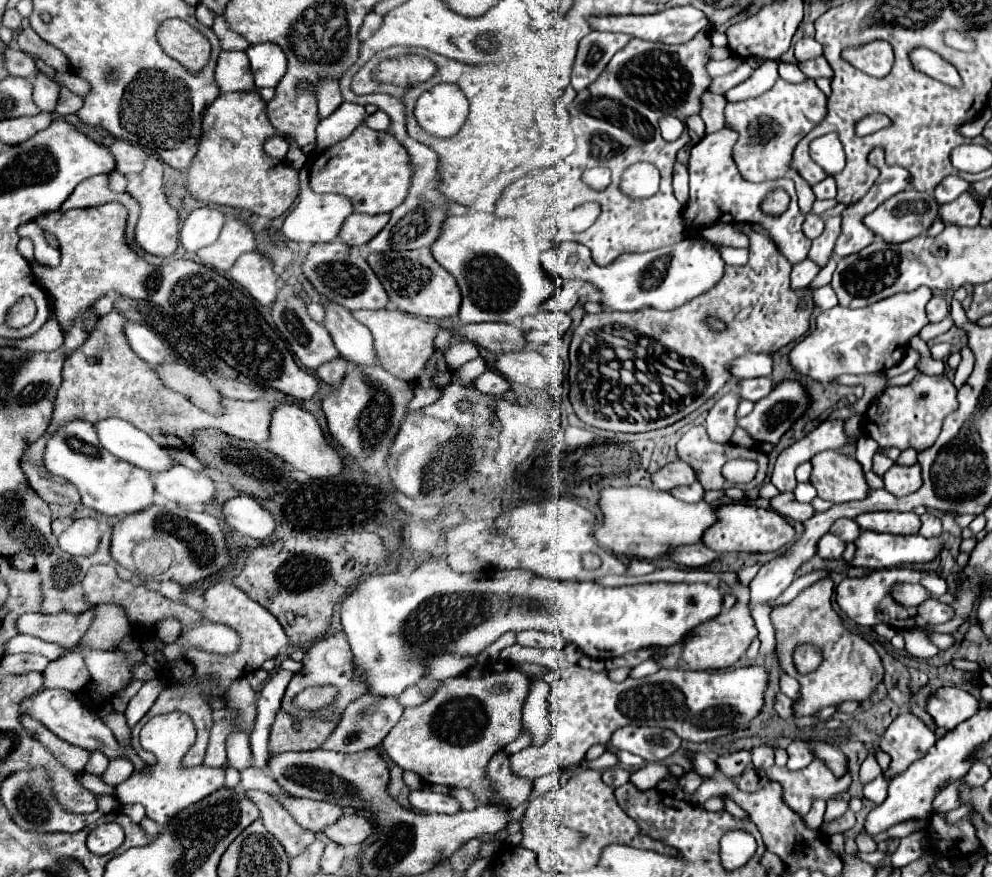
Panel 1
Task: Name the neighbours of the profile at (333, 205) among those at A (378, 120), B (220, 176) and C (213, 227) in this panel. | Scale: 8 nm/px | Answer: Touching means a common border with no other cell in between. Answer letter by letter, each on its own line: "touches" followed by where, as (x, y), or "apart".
A: apart
B: touches (297, 184)
C: apart

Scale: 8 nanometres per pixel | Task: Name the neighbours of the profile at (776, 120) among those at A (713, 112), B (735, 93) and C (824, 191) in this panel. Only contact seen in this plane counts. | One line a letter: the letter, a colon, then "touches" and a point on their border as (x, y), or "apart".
A: touches (724, 114)
B: touches (757, 95)
C: touches (813, 193)

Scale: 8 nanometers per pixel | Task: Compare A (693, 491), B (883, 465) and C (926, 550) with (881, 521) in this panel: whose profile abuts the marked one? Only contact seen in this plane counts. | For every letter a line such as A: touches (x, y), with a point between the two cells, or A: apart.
A: apart
B: apart
C: touches (887, 533)

